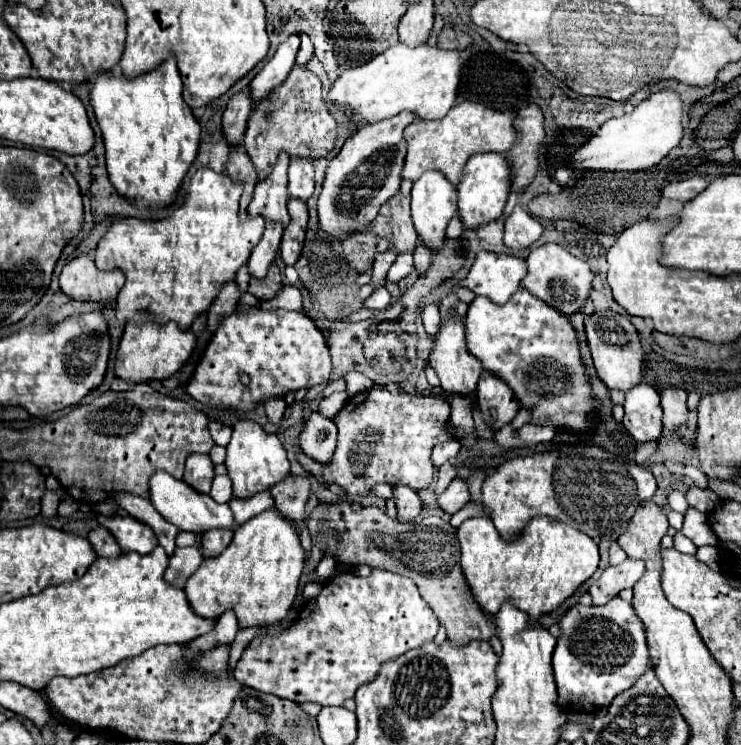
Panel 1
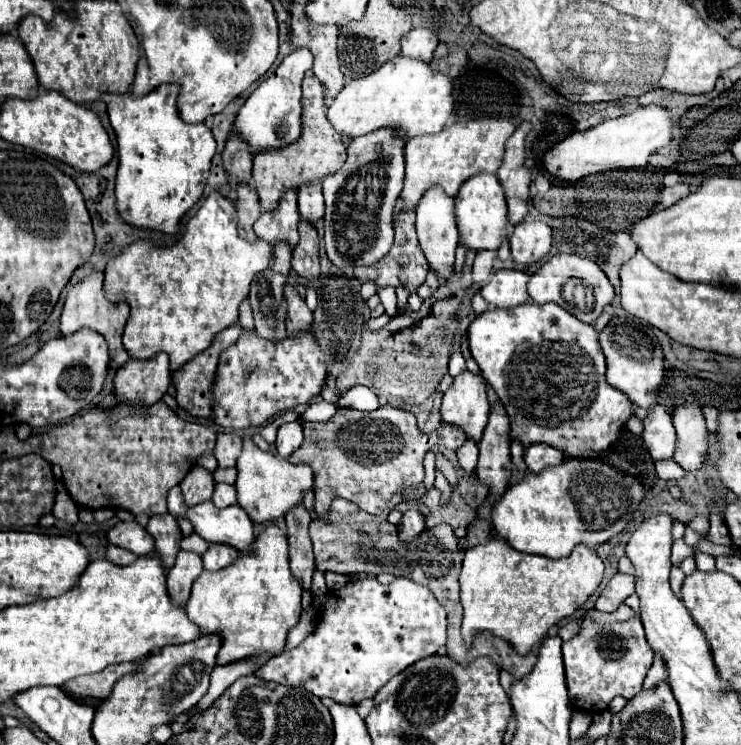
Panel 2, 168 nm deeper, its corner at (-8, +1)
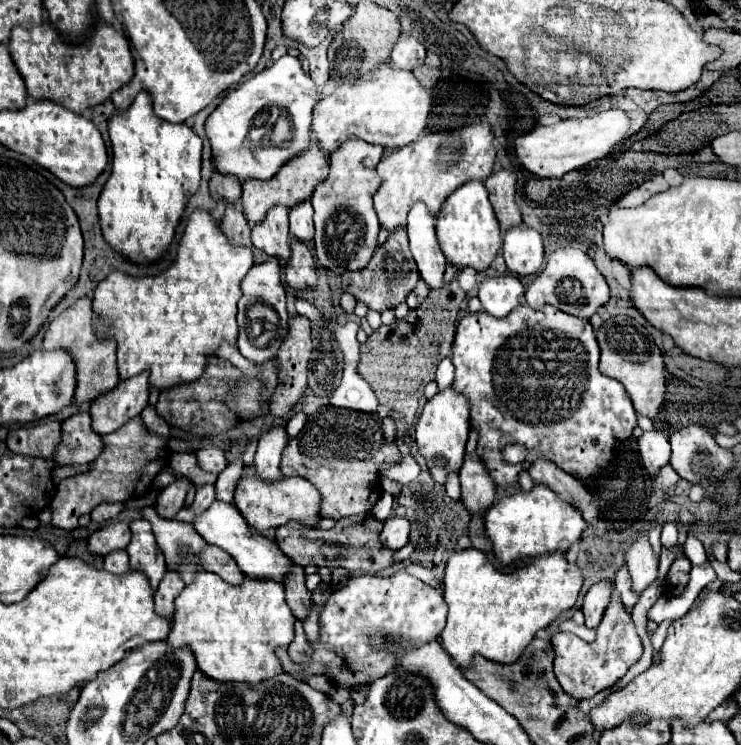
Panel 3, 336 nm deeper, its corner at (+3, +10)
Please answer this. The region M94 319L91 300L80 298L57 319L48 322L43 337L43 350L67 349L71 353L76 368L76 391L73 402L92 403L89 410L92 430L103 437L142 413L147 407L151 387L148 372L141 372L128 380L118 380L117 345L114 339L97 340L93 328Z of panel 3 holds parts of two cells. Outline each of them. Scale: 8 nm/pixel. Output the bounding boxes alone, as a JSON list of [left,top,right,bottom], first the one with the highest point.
[[43,298,119,404],[91,372,150,437]]

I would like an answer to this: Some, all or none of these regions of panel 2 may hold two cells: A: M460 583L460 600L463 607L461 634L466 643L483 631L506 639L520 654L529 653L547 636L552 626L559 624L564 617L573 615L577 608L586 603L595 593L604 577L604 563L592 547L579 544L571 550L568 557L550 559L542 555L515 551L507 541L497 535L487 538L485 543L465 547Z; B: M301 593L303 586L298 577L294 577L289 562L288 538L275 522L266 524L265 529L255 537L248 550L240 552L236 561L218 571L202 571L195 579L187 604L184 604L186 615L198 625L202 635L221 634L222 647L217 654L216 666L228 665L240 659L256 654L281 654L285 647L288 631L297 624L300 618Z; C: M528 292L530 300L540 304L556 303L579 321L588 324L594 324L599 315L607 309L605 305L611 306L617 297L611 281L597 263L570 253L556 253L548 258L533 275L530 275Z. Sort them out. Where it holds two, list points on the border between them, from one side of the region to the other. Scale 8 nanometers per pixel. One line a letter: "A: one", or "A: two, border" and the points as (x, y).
A: one
B: one
C: one

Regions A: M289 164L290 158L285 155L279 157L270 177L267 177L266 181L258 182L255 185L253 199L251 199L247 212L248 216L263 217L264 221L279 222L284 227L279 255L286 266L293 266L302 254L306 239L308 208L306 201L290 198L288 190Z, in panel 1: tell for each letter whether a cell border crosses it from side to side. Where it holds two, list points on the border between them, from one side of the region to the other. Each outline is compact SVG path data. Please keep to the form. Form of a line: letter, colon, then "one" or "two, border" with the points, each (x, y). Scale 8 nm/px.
A: two, border (290, 198), (287, 201), (289, 220), (284, 227)

